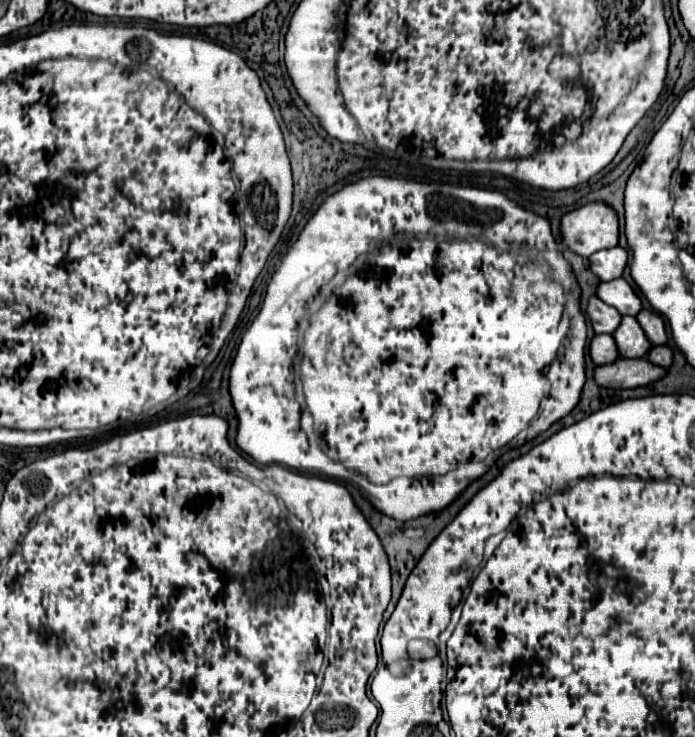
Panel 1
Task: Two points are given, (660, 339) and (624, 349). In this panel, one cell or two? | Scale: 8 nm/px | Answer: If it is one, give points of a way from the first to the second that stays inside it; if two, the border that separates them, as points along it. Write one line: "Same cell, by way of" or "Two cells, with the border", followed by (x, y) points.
Two cells, with the border (635, 316), (653, 346)

